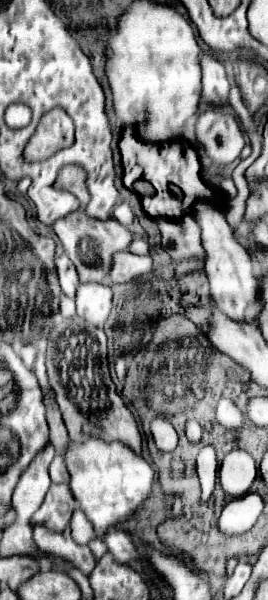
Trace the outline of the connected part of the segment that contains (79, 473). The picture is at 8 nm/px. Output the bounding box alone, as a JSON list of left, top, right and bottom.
[64,438,156,538]

